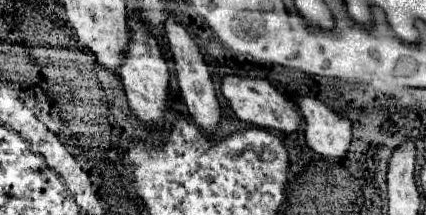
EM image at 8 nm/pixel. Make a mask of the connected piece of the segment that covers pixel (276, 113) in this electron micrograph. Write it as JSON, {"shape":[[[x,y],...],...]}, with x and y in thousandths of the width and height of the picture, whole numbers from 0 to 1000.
{"shape":[[[535,349],[521,377],[521,442],[535,460],[549,535],[573,572],[587,572],[587,581],[615,591],[615,600],[648,600],[662,619],[690,619],[704,591],[709,553],[704,553],[700,507],[685,488],[685,470],[676,470],[657,423],[648,423],[620,367],[582,367],[582,358]]]}

